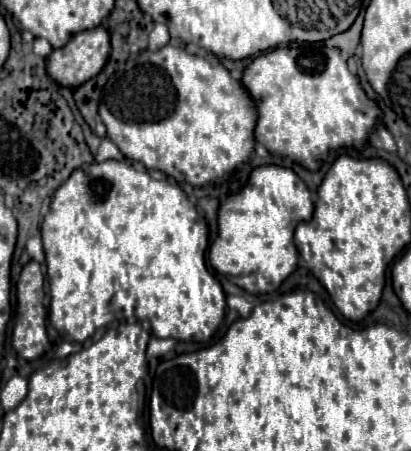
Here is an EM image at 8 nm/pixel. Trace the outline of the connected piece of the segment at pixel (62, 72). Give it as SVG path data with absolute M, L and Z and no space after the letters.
M96 26L92 30L84 30L78 32L76 36L70 38L70 42L62 48L54 48L48 58L46 58L46 72L62 86L68 88L76 88L80 84L84 84L86 80L98 76L98 72L104 68L106 60L110 54L110 36L108 30L104 26Z

